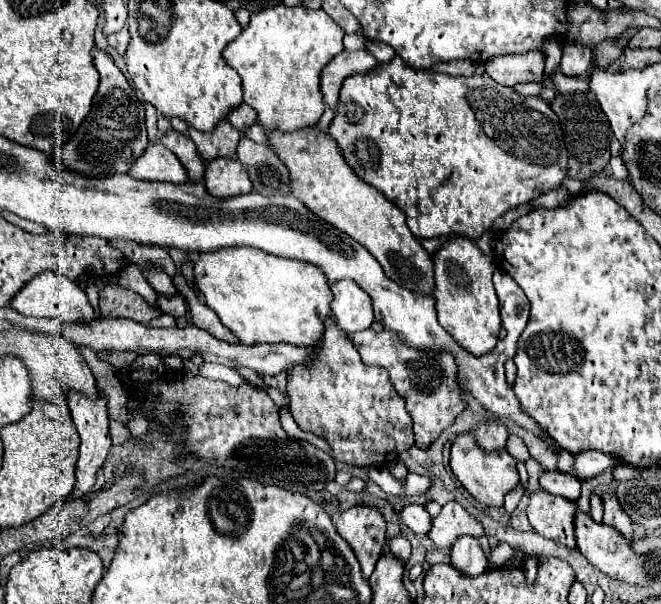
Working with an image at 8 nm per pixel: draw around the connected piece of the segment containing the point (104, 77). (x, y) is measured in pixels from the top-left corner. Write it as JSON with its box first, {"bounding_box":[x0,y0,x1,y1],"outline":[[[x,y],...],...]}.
{"bounding_box":[53,50,149,176],"outline":[[[93,50],[93,64],[101,76],[97,94],[93,96],[93,108],[73,134],[73,142],[61,142],[57,146],[53,164],[57,170],[63,168],[63,172],[77,172],[81,176],[127,174],[149,144],[145,130],[145,108],[109,54]]]}

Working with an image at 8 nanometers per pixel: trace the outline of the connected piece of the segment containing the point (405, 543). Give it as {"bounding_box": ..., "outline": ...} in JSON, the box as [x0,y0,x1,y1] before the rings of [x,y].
{"bounding_box":[389,534,411,562],"outline":[[[399,534],[399,536],[391,538],[389,550],[391,550],[401,562],[407,562],[407,560],[409,560],[409,554],[411,554],[411,544],[409,544],[409,540],[407,540],[405,536]]]}

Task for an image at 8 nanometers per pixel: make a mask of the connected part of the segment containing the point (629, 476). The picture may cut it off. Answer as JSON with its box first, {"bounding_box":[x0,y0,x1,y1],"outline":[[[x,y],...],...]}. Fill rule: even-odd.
{"bounding_box":[613,464,641,481],"outline":[[[622,464],[617,466],[614,470],[613,477],[616,481],[624,481],[624,480],[633,480],[633,479],[641,479],[641,471],[640,469],[636,469],[633,466],[628,466],[626,464]]]}

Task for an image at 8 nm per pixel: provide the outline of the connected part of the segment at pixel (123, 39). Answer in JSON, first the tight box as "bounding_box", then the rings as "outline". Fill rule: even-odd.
{"bounding_box":[107,28,129,52],"outline":[[[123,28],[123,30],[119,30],[117,34],[111,34],[109,38],[107,38],[107,42],[113,46],[113,48],[117,48],[117,52],[125,52],[125,48],[127,48],[127,44],[129,44],[129,32],[127,32],[127,28]]]}

